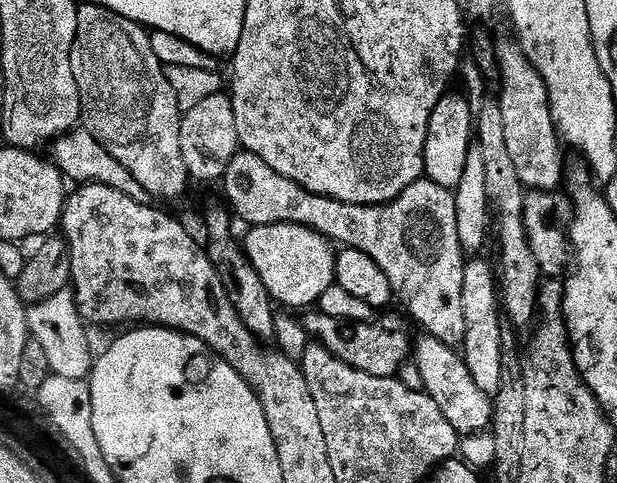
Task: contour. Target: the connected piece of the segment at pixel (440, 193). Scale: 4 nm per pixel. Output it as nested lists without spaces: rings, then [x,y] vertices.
[[[243,150],[236,153],[224,175],[222,181],[224,192],[228,195],[231,211],[237,216],[240,215],[245,220],[245,225],[255,226],[257,224],[301,224],[310,230],[314,230],[318,234],[322,234],[327,240],[331,240],[333,245],[343,246],[344,248],[353,248],[360,250],[362,254],[366,254],[370,258],[374,258],[374,262],[378,262],[378,266],[382,270],[382,274],[386,274],[386,278],[390,278],[390,286],[397,301],[404,303],[404,308],[424,327],[423,331],[429,336],[438,338],[444,344],[453,346],[463,345],[464,335],[466,334],[466,318],[462,318],[462,278],[464,277],[464,265],[466,263],[466,253],[464,247],[460,244],[458,238],[458,214],[456,213],[456,198],[449,189],[438,186],[435,182],[427,178],[416,180],[410,186],[406,186],[406,190],[402,190],[402,194],[398,194],[396,200],[391,200],[388,204],[351,204],[350,202],[338,202],[334,198],[326,198],[314,194],[310,190],[306,190],[302,186],[298,186],[298,182],[290,182],[290,178],[286,178],[282,174],[278,174],[278,170],[270,170],[270,166],[266,166],[266,162],[262,162],[262,158],[258,158],[254,154]]]

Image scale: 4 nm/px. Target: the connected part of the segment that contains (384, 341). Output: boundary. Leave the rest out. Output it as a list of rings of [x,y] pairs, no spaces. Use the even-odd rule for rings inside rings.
[[[308,310],[303,313],[302,323],[309,337],[315,338],[322,347],[330,350],[330,354],[334,354],[354,370],[362,370],[374,378],[395,377],[409,363],[410,353],[414,348],[413,337],[408,337],[400,320],[384,320],[381,324],[354,324],[350,320],[330,318],[322,311]]]

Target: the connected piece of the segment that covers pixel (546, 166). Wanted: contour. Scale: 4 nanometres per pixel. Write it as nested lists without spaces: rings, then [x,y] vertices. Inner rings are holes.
[[[511,39],[500,40],[496,53],[500,59],[500,87],[498,99],[502,106],[502,119],[506,133],[506,151],[518,170],[518,178],[525,189],[534,192],[555,192],[565,183],[566,167],[560,157],[562,141],[552,121],[552,107],[548,101],[548,91],[544,79],[527,58],[519,43]]]

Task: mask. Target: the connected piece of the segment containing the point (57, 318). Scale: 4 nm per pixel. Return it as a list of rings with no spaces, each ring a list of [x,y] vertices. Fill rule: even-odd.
[[[68,290],[59,292],[54,294],[54,298],[46,298],[46,302],[31,305],[27,313],[31,339],[36,340],[38,346],[42,346],[42,351],[50,362],[52,375],[88,380],[92,374],[94,351],[92,352],[92,344],[88,341],[89,329],[80,317],[75,295]]]

